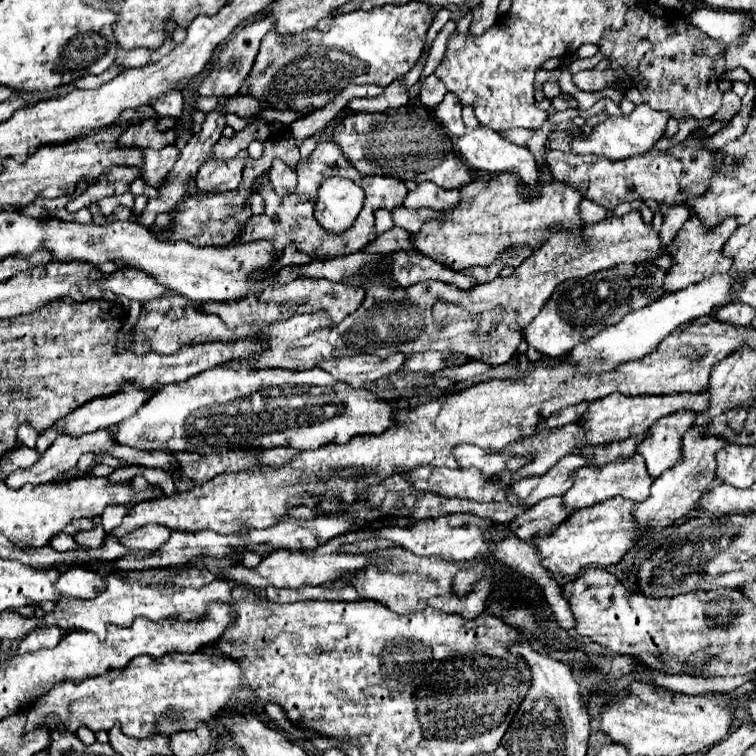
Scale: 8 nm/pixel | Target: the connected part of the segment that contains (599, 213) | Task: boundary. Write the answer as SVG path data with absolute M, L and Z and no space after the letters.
M590 199L580 201L580 219L584 223L596 223L596 221L602 221L606 217L608 217L608 211L604 211L600 205L592 203Z

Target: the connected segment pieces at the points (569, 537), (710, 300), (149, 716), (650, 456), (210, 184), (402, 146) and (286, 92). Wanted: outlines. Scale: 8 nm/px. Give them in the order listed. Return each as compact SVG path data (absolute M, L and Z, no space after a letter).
M614 497L614 499L608 499L604 503L598 503L598 505L592 505L592 507L584 507L580 511L572 513L570 519L564 521L564 523L560 523L550 535L536 537L532 541L532 547L536 547L540 551L540 563L542 563L542 567L546 571L550 571L550 573L562 573L566 577L574 577L582 569L588 569L588 567L610 567L610 565L616 565L626 555L626 551L634 545L636 535L640 535L640 531L644 531L634 521L632 507L634 507L632 501L622 499L622 497Z
M716 273L710 279L704 279L702 283L694 283L682 291L668 293L662 299L626 315L620 323L606 327L594 339L576 345L570 353L570 361L580 363L580 367L590 367L592 371L604 371L608 367L616 367L620 363L640 359L642 355L648 355L648 351L656 349L656 345L668 333L672 333L676 327L690 323L702 315L710 315L712 307L728 303L730 301L730 287L732 287L730 275Z
M168 653L160 659L154 659L150 655L140 655L132 659L126 667L122 669L110 669L104 675L88 677L82 681L68 681L68 683L58 683L48 691L40 701L36 701L30 711L28 711L28 721L26 729L32 731L38 725L50 725L50 719L58 715L60 725L54 729L58 731L72 731L76 733L78 727L86 725L90 731L110 731L114 723L122 725L122 731L128 737L144 739L154 733L162 735L172 735L176 731L186 731L194 729L198 723L208 723L222 707L230 703L232 693L236 693L242 687L242 671L238 661L232 657L222 657L220 653Z
M676 411L672 415L666 415L664 419L658 419L646 433L644 441L640 441L640 447L636 447L636 451L646 459L648 473L654 479L676 465L676 459L680 459L682 435L692 423L694 415Z
M240 151L230 161L208 159L196 175L196 187L200 191L230 191L230 189L236 189L242 181L242 169L244 169L246 159L248 159L248 151Z
M420 105L412 111L404 111L402 107L398 113L356 113L344 117L336 123L332 141L342 147L362 175L378 175L380 169L380 175L390 175L402 181L410 179L414 183L432 181L442 189L456 189L472 181L470 167L462 159L456 159L456 153L452 157L452 143L440 123L436 123L430 111Z
M412 1L406 5L382 5L382 7L374 7L370 11L358 9L358 11L340 15L334 19L332 29L328 33L308 31L308 37L300 37L300 35L282 37L282 35L270 31L264 35L256 63L240 91L244 95L252 95L252 97L268 103L272 109L304 111L308 107L322 109L346 85L374 83L374 85L386 87L392 81L404 77L416 65L416 61L420 59L420 53L426 45L426 33L430 29L432 21L434 21L434 15L430 13L430 7L424 3Z

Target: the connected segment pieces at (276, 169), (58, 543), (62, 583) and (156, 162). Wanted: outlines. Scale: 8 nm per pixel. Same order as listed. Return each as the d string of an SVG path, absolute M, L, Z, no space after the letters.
M276 161L272 165L272 169L268 171L268 177L270 177L270 183L272 183L274 191L280 197L290 195L296 189L296 173L284 161Z
M66 531L56 535L56 539L50 541L50 547L54 551L76 551L76 549L80 549L80 545L74 541L74 537L70 533L66 533Z
M70 567L56 581L56 589L62 597L90 597L104 591L104 577L86 567Z
M168 145L160 151L156 149L140 149L144 155L144 167L140 167L144 181L148 181L152 187L164 185L168 173L172 171L176 159L180 157L180 149L176 145Z

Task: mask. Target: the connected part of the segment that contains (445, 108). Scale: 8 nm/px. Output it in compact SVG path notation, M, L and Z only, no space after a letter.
M446 93L444 101L434 109L434 117L444 125L444 129L448 133L452 133L454 137L462 137L466 127L462 123L462 105L456 99L456 95Z

